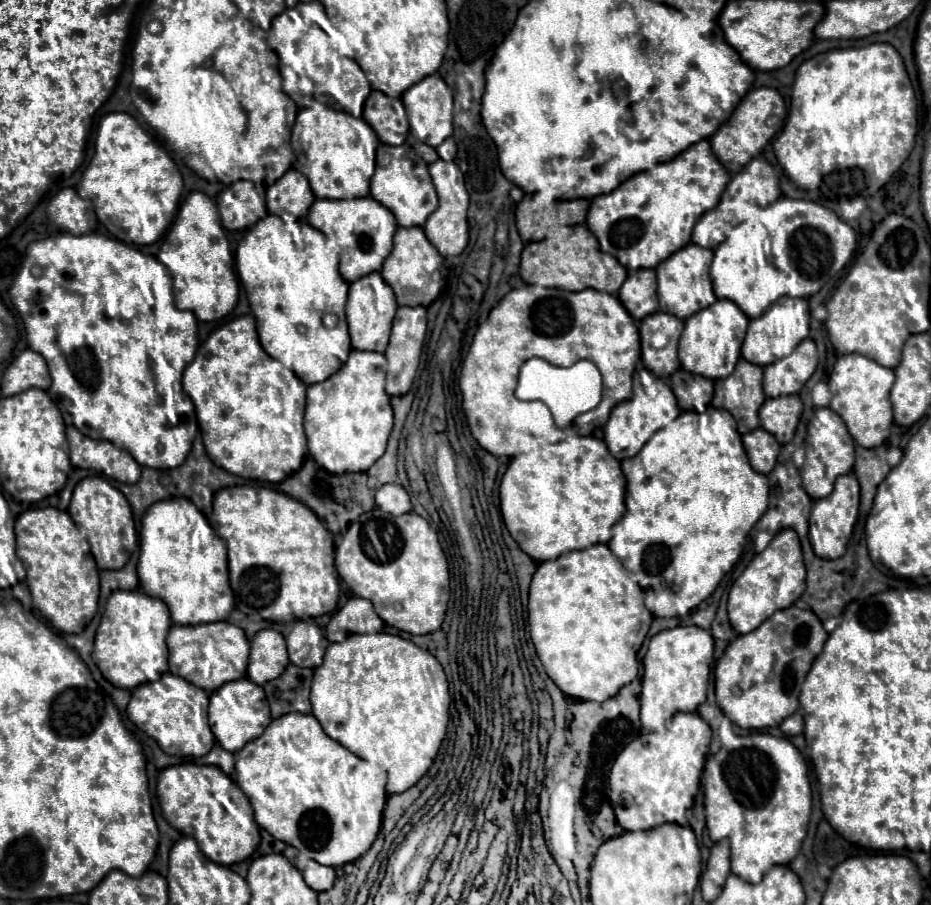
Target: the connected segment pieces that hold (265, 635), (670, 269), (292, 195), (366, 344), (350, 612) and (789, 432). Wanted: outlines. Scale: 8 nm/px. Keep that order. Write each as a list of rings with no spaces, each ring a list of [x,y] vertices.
[[[265,629],[253,637],[247,667],[247,677],[251,681],[255,681],[257,685],[273,681],[283,673],[287,663],[287,647],[279,631]]]
[[[689,243],[687,247],[679,249],[679,253],[673,253],[667,257],[667,261],[661,261],[657,265],[657,295],[659,295],[659,305],[661,311],[671,313],[679,319],[687,319],[693,313],[705,309],[707,305],[713,305],[717,301],[713,287],[711,287],[711,277],[709,277],[709,267],[713,261],[713,251],[699,247],[695,243]]]
[[[289,169],[281,179],[277,179],[267,189],[267,209],[269,213],[287,211],[297,219],[307,217],[307,209],[315,201],[307,177],[297,169]]]
[[[377,271],[351,283],[345,313],[347,313],[349,337],[351,337],[353,349],[383,353],[387,349],[387,341],[389,341],[389,333],[391,333],[391,321],[395,317],[395,311],[397,311],[395,295],[391,293],[391,287],[383,281],[383,277]]]
[[[351,597],[339,611],[333,613],[327,635],[353,635],[353,633],[379,633],[383,629],[381,617],[375,613],[371,601]]]
[[[799,395],[767,399],[763,403],[763,409],[759,411],[759,419],[763,429],[767,429],[781,445],[785,445],[793,439],[801,409],[803,409],[803,403]]]

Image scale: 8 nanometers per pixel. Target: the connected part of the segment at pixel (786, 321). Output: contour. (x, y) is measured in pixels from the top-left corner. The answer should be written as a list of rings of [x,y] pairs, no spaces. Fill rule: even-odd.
[[[783,297],[783,301],[777,301],[771,309],[767,309],[767,313],[763,313],[763,317],[751,319],[747,337],[741,347],[741,355],[759,367],[765,367],[771,361],[777,361],[779,357],[787,357],[787,353],[791,353],[795,349],[795,345],[799,345],[799,341],[803,341],[807,335],[809,335],[807,299]]]

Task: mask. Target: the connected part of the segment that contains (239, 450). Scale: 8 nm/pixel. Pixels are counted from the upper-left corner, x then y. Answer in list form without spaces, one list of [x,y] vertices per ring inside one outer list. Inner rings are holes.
[[[253,315],[237,317],[209,335],[183,373],[183,391],[195,405],[205,451],[215,465],[233,475],[269,483],[279,483],[301,467],[307,456],[307,440],[303,431],[307,385],[303,385],[291,369],[263,351]]]

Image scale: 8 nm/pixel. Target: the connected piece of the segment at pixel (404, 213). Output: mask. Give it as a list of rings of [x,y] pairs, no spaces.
[[[407,143],[399,147],[379,145],[377,167],[371,177],[371,197],[375,197],[375,201],[379,201],[381,205],[387,205],[387,209],[395,213],[395,219],[401,227],[411,227],[411,225],[421,227],[437,205],[437,193],[431,175],[427,171],[427,163]]]

